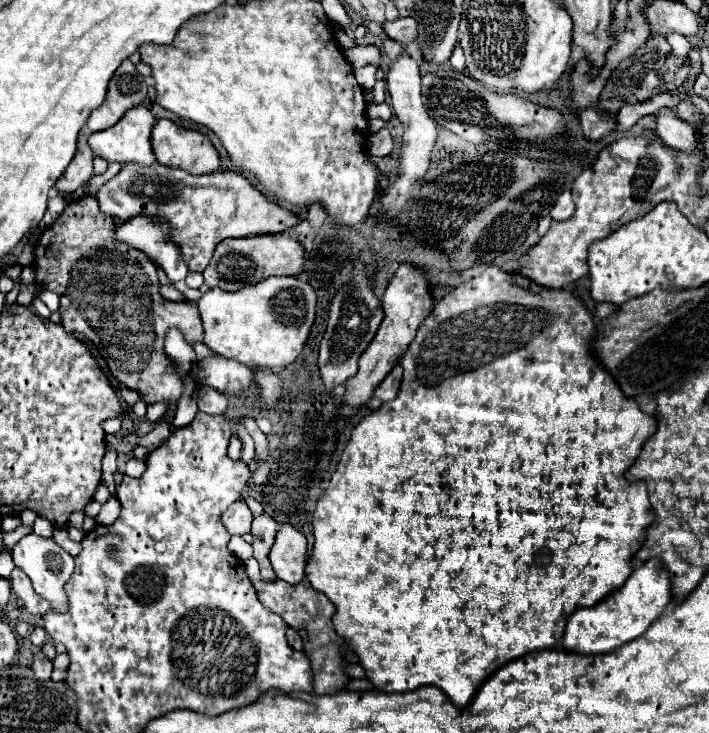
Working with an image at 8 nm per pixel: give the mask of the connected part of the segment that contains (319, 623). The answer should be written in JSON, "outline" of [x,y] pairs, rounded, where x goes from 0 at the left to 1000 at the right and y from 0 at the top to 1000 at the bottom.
{"outline":[[[357,760],[344,767],[347,782],[355,794],[364,817],[372,828],[381,834],[392,836],[412,858],[417,858],[429,874],[429,891],[437,899],[440,918],[443,918],[443,945],[446,948],[463,948],[463,945],[477,945],[485,943],[491,924],[485,918],[485,902],[480,896],[480,883],[488,883],[488,874],[474,866],[471,853],[468,853],[468,839],[471,839],[471,823],[443,806],[434,793],[423,793],[420,798],[406,798],[403,793],[372,793],[362,776],[362,765]]]}

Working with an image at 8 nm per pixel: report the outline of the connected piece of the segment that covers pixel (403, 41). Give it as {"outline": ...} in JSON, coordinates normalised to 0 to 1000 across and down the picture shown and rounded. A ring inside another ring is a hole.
{"outline":[[[561,23],[559,29],[542,29],[542,31],[539,31],[542,45],[544,45],[553,56],[559,56],[559,59],[564,59],[564,61],[575,61],[578,56],[587,53],[587,37],[590,37],[587,29],[581,29],[578,23],[575,23],[575,26]]]}

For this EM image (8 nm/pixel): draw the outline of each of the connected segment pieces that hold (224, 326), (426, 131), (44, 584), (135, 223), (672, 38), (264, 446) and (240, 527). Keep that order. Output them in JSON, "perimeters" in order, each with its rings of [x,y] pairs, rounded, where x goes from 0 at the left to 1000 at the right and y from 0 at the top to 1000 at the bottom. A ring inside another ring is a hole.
{"perimeters":[[[[378,378],[355,394],[330,400],[302,392],[282,405],[279,422],[288,441],[288,468],[305,484],[344,495],[353,503],[389,503],[409,498],[426,482],[446,435],[446,400],[420,378]]],[[[567,70],[559,83],[550,86],[550,97],[544,102],[547,111],[547,124],[553,132],[553,146],[564,168],[570,171],[570,187],[567,187],[567,209],[564,209],[564,239],[559,241],[553,258],[547,258],[536,274],[547,291],[564,291],[570,280],[578,277],[581,263],[590,258],[592,247],[598,244],[598,236],[606,225],[606,209],[615,195],[615,168],[609,160],[604,160],[595,132],[592,132],[592,100],[590,100],[590,86],[575,75],[575,70]]],[[[48,727],[31,733],[23,741],[23,746],[17,749],[17,763],[20,763],[20,771],[42,787],[48,806],[71,823],[71,834],[79,834],[79,836],[96,834],[96,817],[93,817],[93,809],[90,809],[90,795],[104,782],[104,763],[90,749],[85,749],[79,744],[79,738],[73,738],[73,733],[59,735]]],[[[189,296],[164,310],[164,326],[209,345],[223,364],[231,367],[240,386],[262,378],[265,364],[254,351],[248,334],[237,329],[237,310],[217,304],[212,296]]],[[[942,45],[939,53],[948,61],[951,72],[970,72],[973,70],[973,56],[965,48],[959,48],[959,45]]],[[[344,572],[344,580],[353,588],[355,599],[361,602],[361,618],[364,618],[364,623],[375,623],[378,621],[378,599],[375,599],[375,593],[364,585],[364,580],[358,577],[358,572]]],[[[333,683],[313,703],[313,714],[324,730],[347,730],[347,727],[353,727],[355,697],[347,692],[344,683]]]]}

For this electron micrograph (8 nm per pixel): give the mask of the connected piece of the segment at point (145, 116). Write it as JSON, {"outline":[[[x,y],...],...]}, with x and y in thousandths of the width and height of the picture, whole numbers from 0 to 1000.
{"outline":[[[195,143],[175,154],[175,160],[150,179],[130,181],[124,195],[130,198],[133,209],[147,214],[150,220],[166,222],[195,222],[195,225],[214,225],[220,220],[212,184],[220,162],[206,143]]]}

